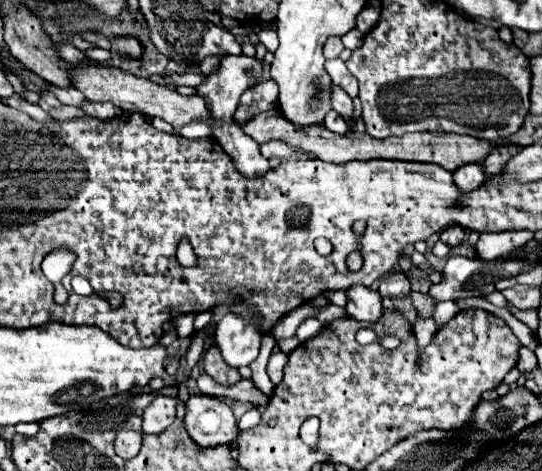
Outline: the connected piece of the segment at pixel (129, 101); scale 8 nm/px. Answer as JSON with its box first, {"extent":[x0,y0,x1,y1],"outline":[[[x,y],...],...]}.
{"extent":[71,63,213,131],"outline":[[[95,63],[73,65],[71,67],[71,85],[75,89],[79,89],[89,101],[109,101],[125,113],[137,111],[137,113],[143,113],[151,119],[159,117],[159,119],[171,123],[175,131],[179,131],[181,125],[189,123],[189,121],[195,121],[195,119],[203,119],[209,125],[213,125],[211,113],[209,113],[203,97],[199,97],[199,95],[183,97],[177,91],[161,87],[161,85],[149,81],[149,79],[137,77],[137,75],[133,75],[125,69],[119,69],[119,67],[107,67],[107,65],[95,65]]]}

